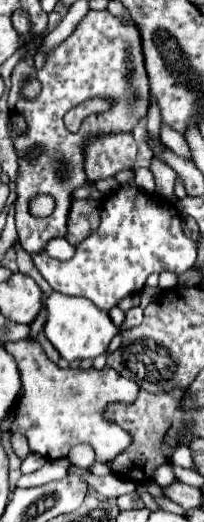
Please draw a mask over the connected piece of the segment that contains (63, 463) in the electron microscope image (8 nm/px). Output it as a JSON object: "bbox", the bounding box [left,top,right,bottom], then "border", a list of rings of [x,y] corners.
{"bbox":[17,458,67,488],"border":[[[59,458],[59,460],[47,460],[43,468],[39,468],[37,472],[25,474],[17,480],[17,486],[21,488],[31,488],[31,486],[41,486],[45,482],[53,482],[53,480],[61,480],[67,474],[67,460]]]}

